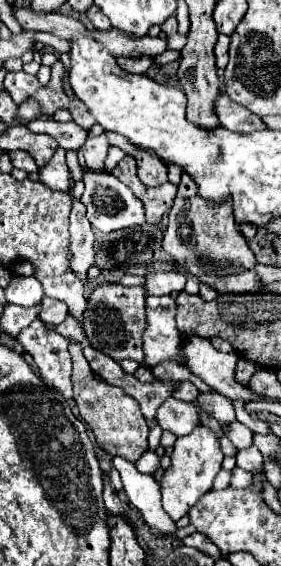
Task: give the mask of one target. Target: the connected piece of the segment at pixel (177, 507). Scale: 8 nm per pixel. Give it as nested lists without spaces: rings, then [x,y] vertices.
[[[199,424],[191,434],[177,438],[175,450],[171,456],[171,468],[165,472],[163,480],[159,482],[161,494],[163,494],[163,508],[173,520],[179,520],[181,516],[185,516],[189,508],[205,492],[211,490],[217,472],[221,470],[221,462],[223,462],[223,452],[219,446],[219,438],[211,428],[205,428]]]

